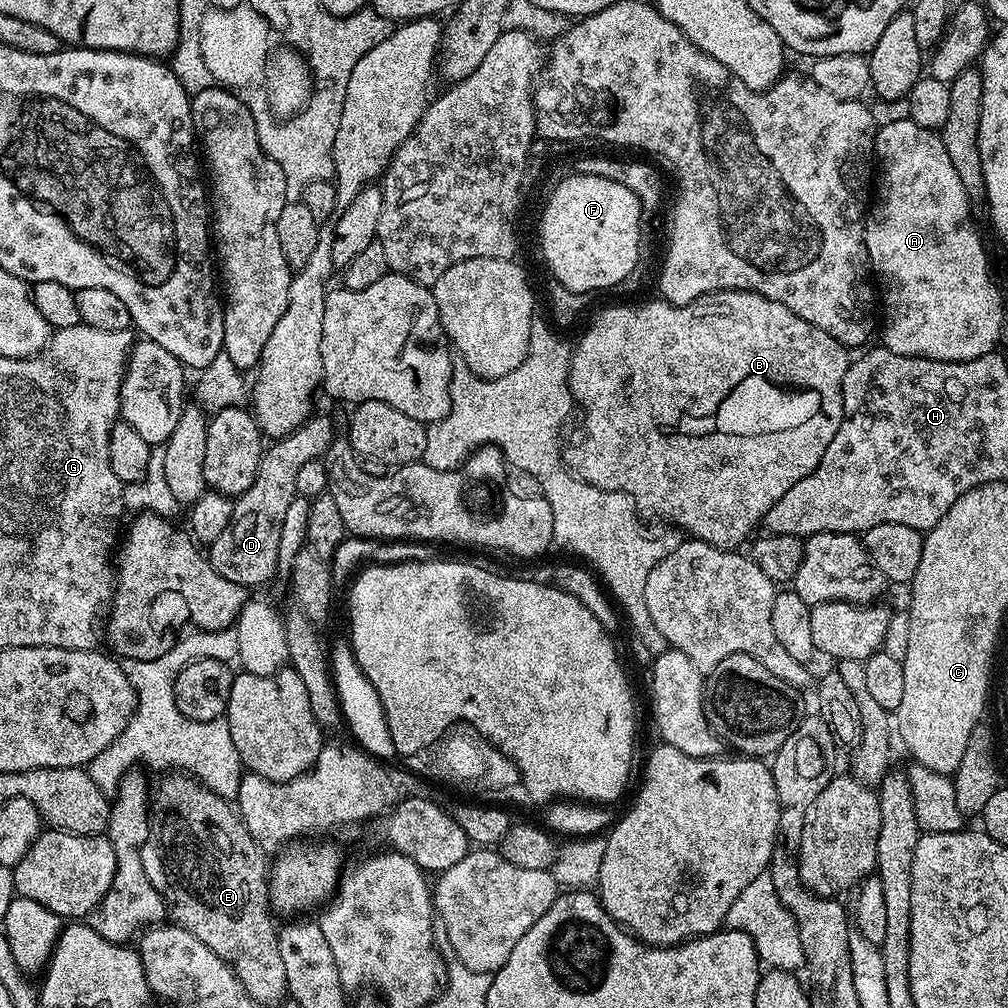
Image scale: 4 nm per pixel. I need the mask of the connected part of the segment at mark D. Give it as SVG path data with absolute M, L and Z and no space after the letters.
M312 414L292 432L273 439L265 447L258 462L258 474L250 486L234 500L234 514L226 530L210 545L210 559L214 570L230 582L245 586L264 584L272 575L277 575L280 559L278 546L282 538L282 522L286 510L297 503L296 483L302 465L318 460L327 452L338 432L328 416Z

